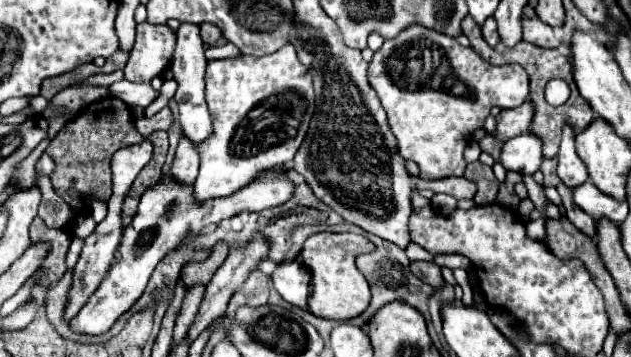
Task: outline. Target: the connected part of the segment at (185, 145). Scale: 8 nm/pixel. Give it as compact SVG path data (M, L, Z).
M181 137L179 147L177 147L177 155L171 167L171 177L181 181L181 183L193 183L199 171L199 153L197 153L197 145L189 139L189 137Z

